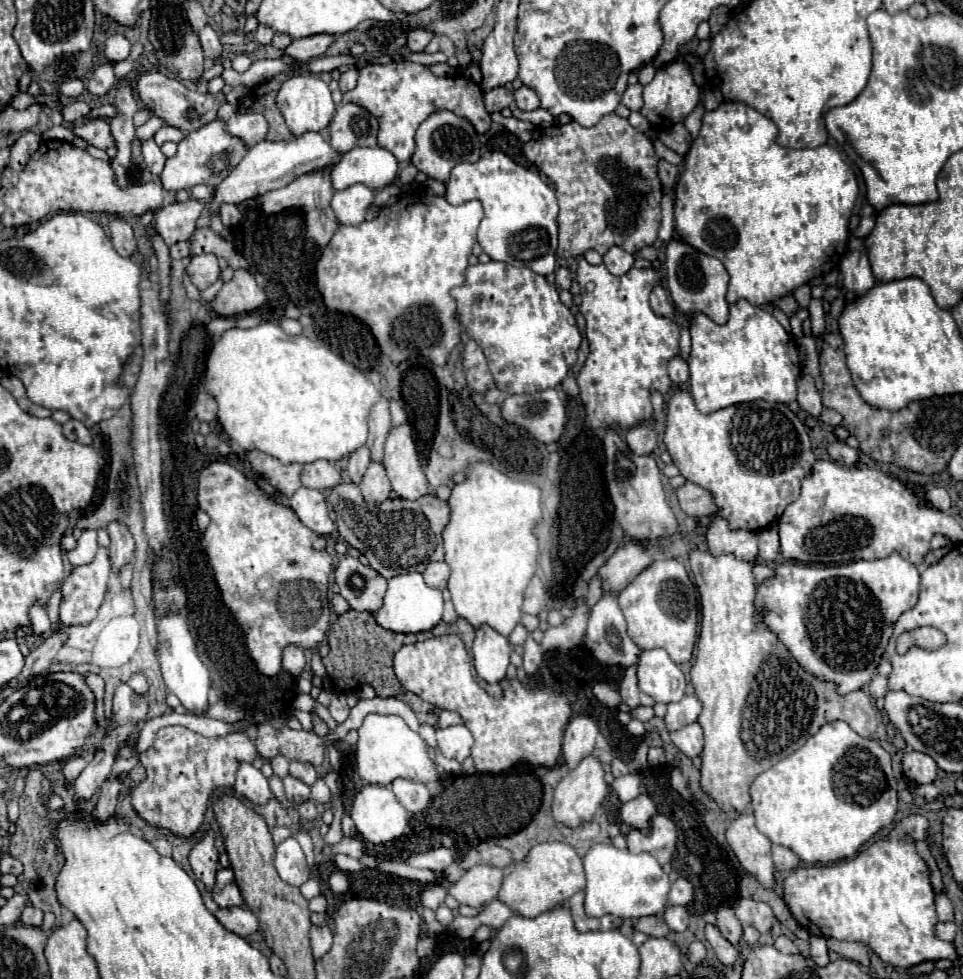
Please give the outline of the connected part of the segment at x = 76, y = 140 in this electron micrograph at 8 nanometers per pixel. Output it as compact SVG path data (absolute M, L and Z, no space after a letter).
M66 122L60 124L60 126L50 128L50 130L44 132L42 136L44 136L44 138L54 138L54 140L64 140L64 142L70 142L70 144L74 144L74 146L78 146L78 148L86 148L86 146L88 146L88 142L84 142L80 136L74 136L74 134L70 132L70 126L68 126Z

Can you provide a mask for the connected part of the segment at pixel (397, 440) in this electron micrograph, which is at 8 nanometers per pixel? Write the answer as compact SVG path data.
M408 424L390 430L382 464L392 482L392 490L400 498L418 500L430 492Z

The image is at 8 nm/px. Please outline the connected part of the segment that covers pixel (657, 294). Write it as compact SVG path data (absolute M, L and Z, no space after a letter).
M658 284L656 288L652 288L652 294L650 294L650 304L652 304L652 310L660 316L666 316L666 318L672 318L674 316L674 306L668 298L668 290Z

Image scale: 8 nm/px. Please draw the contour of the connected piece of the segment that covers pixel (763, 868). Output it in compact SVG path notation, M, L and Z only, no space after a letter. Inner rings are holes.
M752 814L736 816L726 830L726 840L748 874L752 874L764 888L776 886L770 852L772 842L758 832Z

